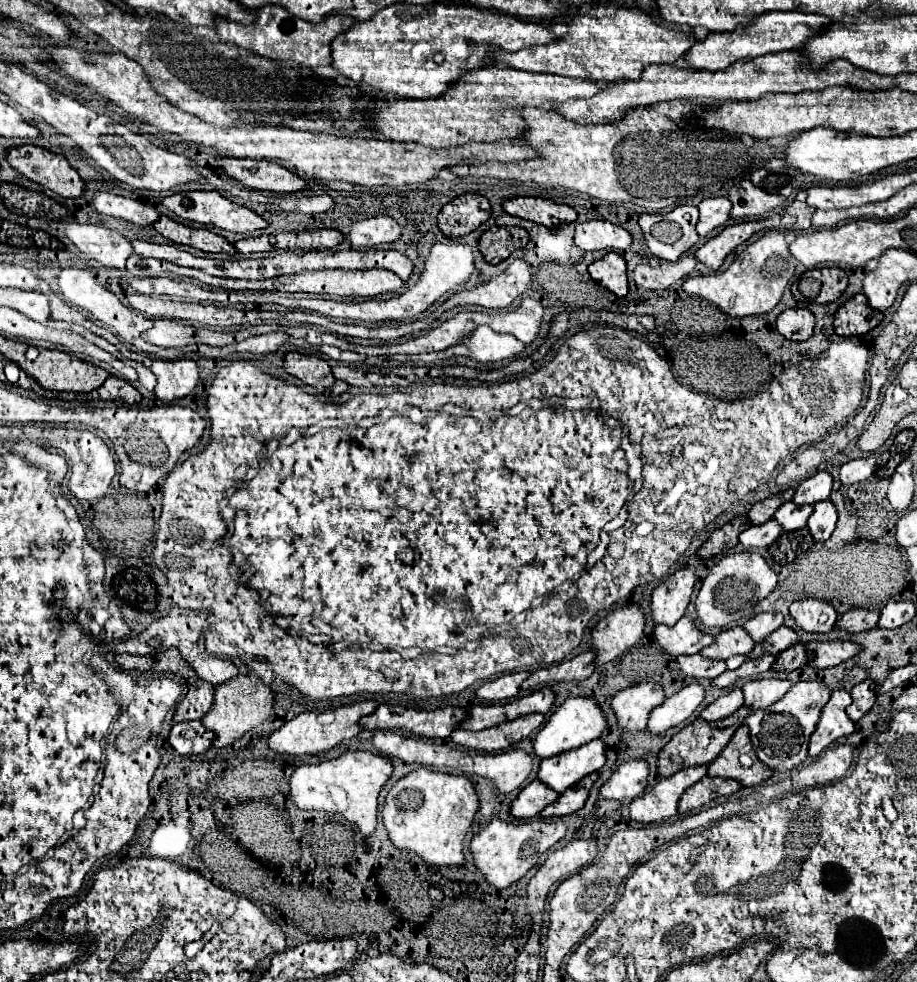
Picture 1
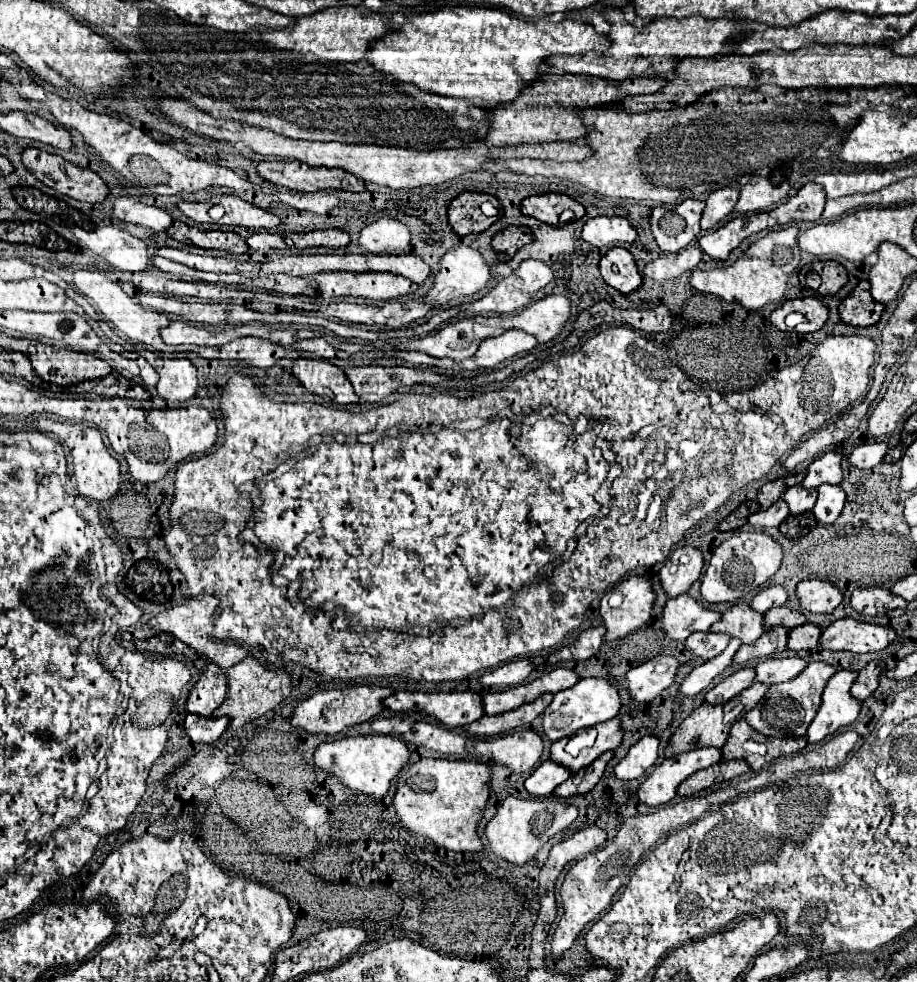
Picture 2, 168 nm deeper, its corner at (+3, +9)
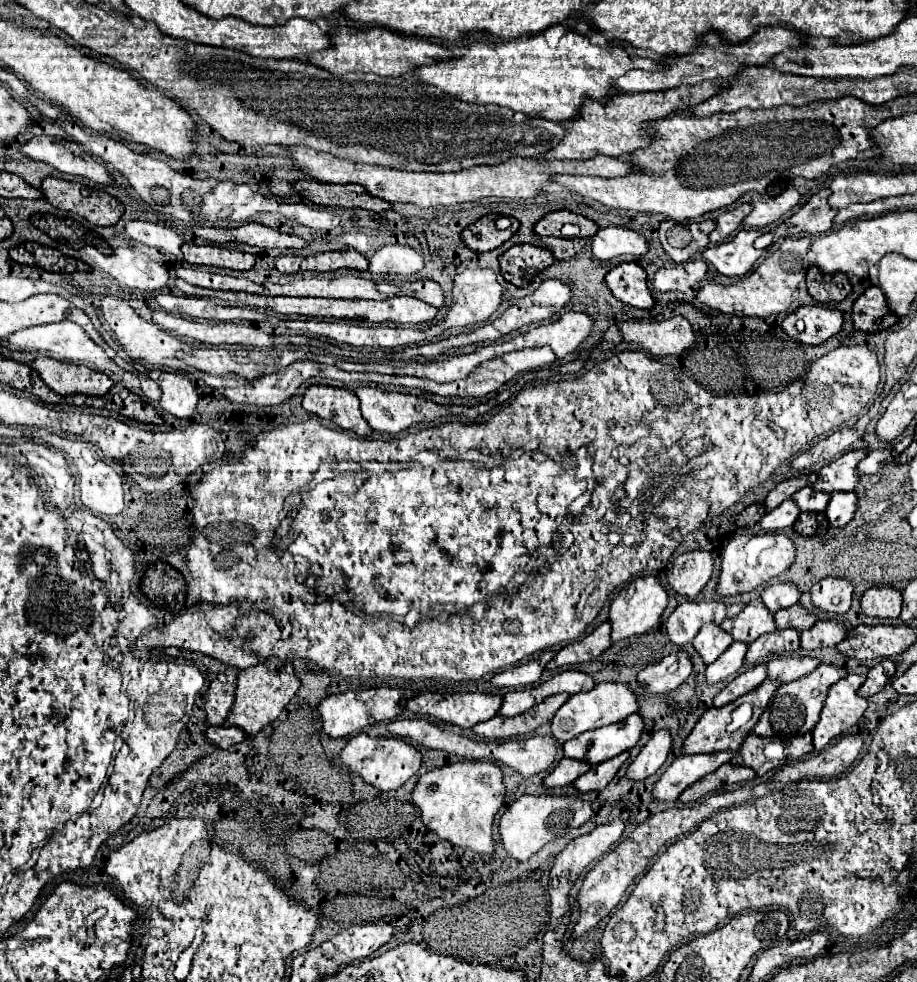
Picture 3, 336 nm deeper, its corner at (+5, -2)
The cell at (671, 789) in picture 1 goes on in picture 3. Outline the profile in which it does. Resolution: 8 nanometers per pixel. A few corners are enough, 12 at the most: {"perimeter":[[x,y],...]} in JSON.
{"perimeter":[[736,752],[680,754],[654,786],[654,800],[674,802]]}

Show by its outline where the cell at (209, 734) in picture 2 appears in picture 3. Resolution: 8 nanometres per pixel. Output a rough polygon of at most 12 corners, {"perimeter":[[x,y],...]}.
{"perimeter":[[210,726],[206,732],[212,744],[228,748],[248,736],[234,726]]}

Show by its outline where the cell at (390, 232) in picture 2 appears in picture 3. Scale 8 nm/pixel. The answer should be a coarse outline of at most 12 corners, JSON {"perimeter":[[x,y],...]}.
{"perimeter":[[384,246],[370,256],[372,274],[410,276],[424,260],[410,246]]}

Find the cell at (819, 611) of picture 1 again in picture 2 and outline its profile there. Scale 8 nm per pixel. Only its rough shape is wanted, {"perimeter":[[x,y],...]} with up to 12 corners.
{"perimeter":[[806,579],[796,585],[804,611],[832,613],[842,593],[832,583]]}

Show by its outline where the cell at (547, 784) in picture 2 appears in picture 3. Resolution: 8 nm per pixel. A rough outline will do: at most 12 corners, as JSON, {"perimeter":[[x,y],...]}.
{"perimeter":[[562,758],[544,780],[546,788],[572,784],[590,770],[586,760]]}

